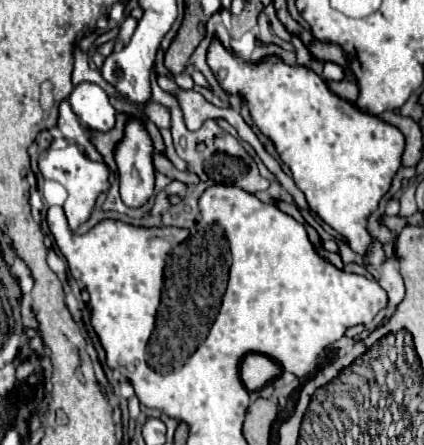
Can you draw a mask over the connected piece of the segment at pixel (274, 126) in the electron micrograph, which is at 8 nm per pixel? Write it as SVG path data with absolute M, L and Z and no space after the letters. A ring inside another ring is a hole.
M217 41L211 45L207 61L221 87L229 93L241 93L249 103L255 125L275 143L295 185L305 193L309 211L333 227L353 251L367 253L371 245L371 235L365 229L367 215L377 209L401 167L403 133L333 95L311 69L289 67L277 57L251 65Z

